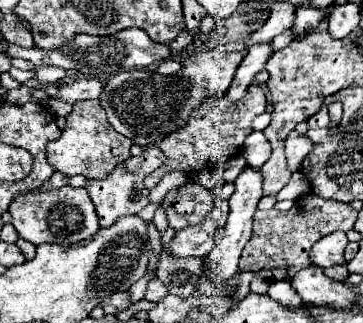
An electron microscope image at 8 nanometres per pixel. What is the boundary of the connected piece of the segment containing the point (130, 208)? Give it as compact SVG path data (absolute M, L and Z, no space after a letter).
M147 145L145 151L139 157L129 157L127 165L115 167L115 171L107 179L103 179L103 181L89 179L87 181L85 189L89 191L89 197L91 197L91 201L93 201L93 205L97 209L101 227L111 227L117 217L121 217L121 215L135 215L149 203L149 189L145 189L143 179L149 173L153 173L163 161L165 161L165 155L155 145Z

